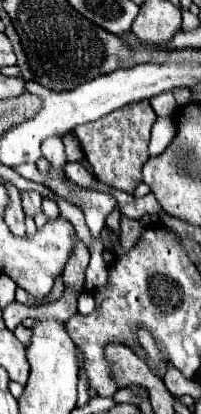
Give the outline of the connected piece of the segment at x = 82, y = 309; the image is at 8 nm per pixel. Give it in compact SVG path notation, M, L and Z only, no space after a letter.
M80 293L77 305L78 313L88 315L88 313L94 311L95 306L95 299L92 293Z

